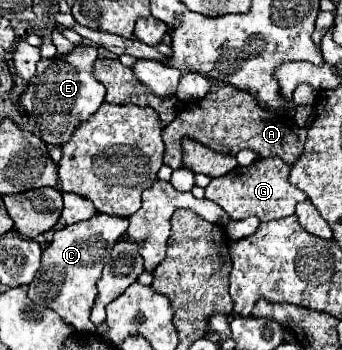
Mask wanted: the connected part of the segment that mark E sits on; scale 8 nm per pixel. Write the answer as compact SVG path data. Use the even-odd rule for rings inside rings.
M77 46L71 54L41 60L37 64L37 74L29 80L25 92L19 96L19 106L31 118L35 118L35 128L47 146L63 146L67 138L73 136L75 126L83 124L93 116L105 100L105 90L101 82L91 76L91 66L97 58L95 46Z

